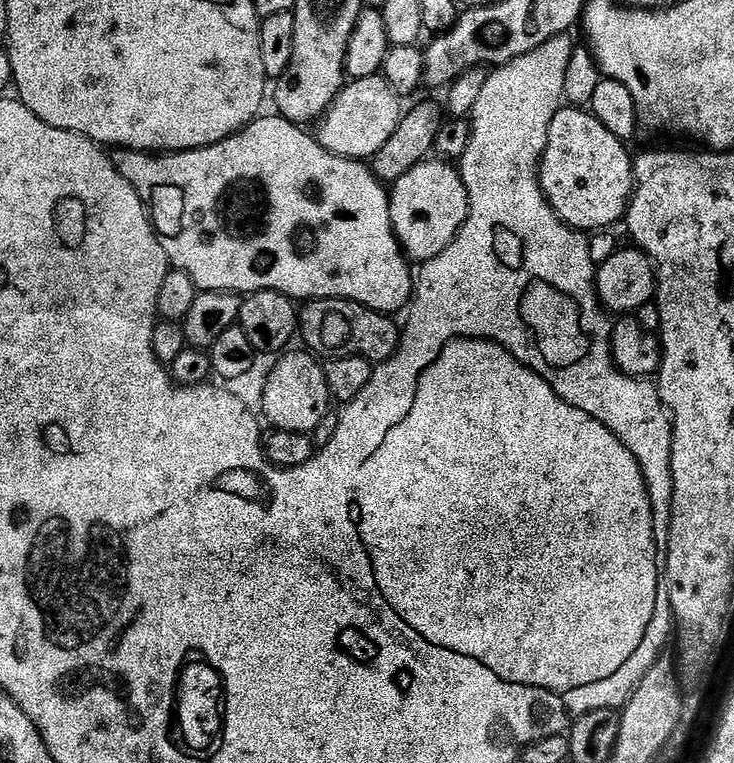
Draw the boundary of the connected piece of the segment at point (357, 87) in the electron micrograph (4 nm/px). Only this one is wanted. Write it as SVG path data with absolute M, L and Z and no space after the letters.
M383 75L362 78L345 83L343 90L334 98L332 105L325 110L318 121L314 135L330 154L350 158L351 160L371 161L390 134L398 130L398 122L402 115L401 97L385 82Z

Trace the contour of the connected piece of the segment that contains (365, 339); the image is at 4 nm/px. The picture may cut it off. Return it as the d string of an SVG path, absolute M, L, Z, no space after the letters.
M310 300L307 301L299 309L298 312L298 336L302 341L304 339L303 347L305 349L311 350L313 353L321 354L320 352L325 352L325 357L335 358L338 356L363 356L372 361L373 365L378 365L384 363L384 361L389 360L390 357L393 356L394 353L398 350L398 346L400 345L400 337L402 335L402 328L399 323L395 324L393 317L391 315L385 314L383 312L375 312L374 310L370 310L366 306L362 306L361 304L356 304L353 300Z

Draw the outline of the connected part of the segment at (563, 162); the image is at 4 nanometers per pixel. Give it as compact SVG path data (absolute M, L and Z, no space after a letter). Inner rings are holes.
M564 106L550 122L548 145L540 160L540 188L548 204L571 228L585 234L608 230L625 219L634 187L634 156L591 111Z

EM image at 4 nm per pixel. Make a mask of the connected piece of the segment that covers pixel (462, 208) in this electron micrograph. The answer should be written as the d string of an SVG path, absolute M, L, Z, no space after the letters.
M425 158L402 174L390 188L390 218L409 261L433 260L460 233L468 217L468 195L459 167L439 158Z

